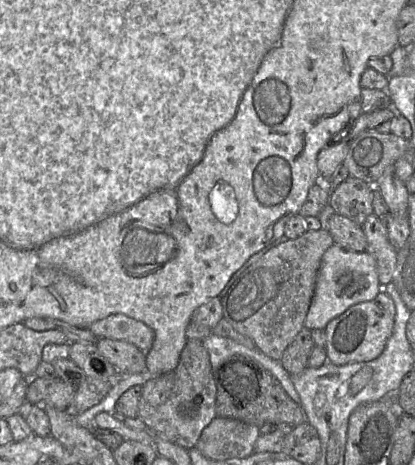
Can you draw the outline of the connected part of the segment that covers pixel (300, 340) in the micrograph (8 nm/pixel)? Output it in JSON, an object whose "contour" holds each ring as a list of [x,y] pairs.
{"contour":[[[303,327],[284,350],[280,362],[290,375],[297,375],[308,367],[308,359],[314,347],[311,330]]]}

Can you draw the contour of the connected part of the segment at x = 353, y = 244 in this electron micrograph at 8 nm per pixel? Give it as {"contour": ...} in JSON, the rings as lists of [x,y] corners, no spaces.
{"contour":[[[337,213],[331,215],[328,224],[334,244],[349,251],[362,252],[366,250],[367,240],[362,225]]]}

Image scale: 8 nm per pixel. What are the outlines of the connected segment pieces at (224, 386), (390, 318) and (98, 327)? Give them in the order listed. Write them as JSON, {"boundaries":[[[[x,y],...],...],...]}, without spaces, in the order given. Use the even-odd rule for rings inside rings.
{"boundaries":[[[[243,356],[232,357],[221,365],[217,372],[212,369],[212,374],[216,384],[216,416],[237,419],[258,426],[265,422],[282,422],[297,426],[306,421],[301,404],[295,402],[287,394],[279,380],[255,359]]],[[[382,289],[374,299],[352,305],[333,318],[325,327],[328,361],[335,365],[345,365],[376,359],[383,352],[392,334],[395,313],[393,300]]],[[[112,314],[94,322],[88,329],[97,338],[126,341],[144,353],[148,353],[154,341],[154,331],[150,327],[124,314]]]]}

